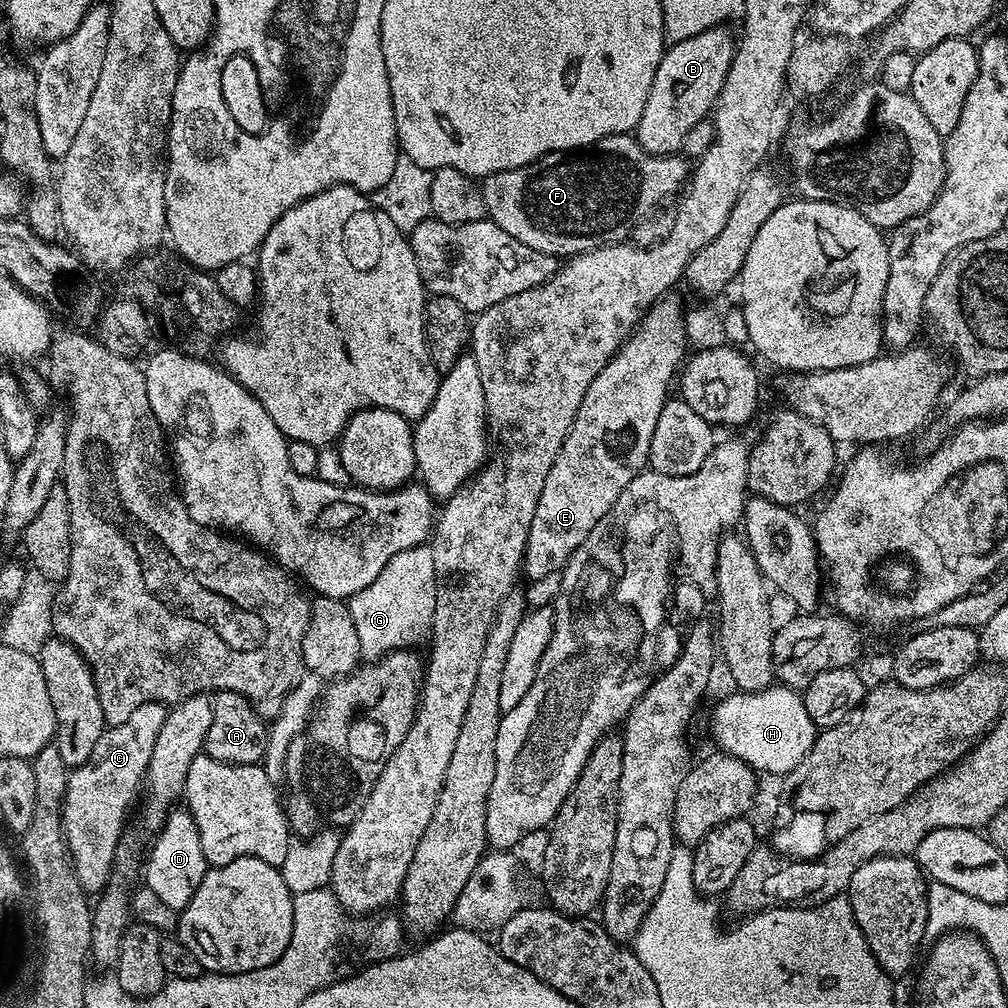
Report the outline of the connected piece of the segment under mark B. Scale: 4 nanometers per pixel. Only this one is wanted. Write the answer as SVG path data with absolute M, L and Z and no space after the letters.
M727 27L711 28L694 38L669 43L664 56L654 70L654 82L650 82L650 94L646 94L646 106L642 118L638 118L634 129L636 141L655 156L670 156L684 147L687 135L698 122L709 119L716 107L726 74L736 52L734 36Z

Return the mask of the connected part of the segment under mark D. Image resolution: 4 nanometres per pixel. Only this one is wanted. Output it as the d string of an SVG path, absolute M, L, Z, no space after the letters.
M173 810L168 814L168 821L155 833L153 844L142 864L142 880L166 906L177 910L185 908L194 898L194 890L208 873L209 863L202 854L202 842L198 838L198 826L194 826L194 818L186 810Z

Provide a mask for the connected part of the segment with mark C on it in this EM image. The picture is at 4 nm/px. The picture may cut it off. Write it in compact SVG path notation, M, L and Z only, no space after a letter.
M163 704L138 706L126 722L113 728L105 727L98 746L94 746L94 754L90 754L82 767L69 771L62 810L64 841L68 843L72 868L85 893L99 894L110 882L120 838L126 832L124 819L128 816L128 807L131 804L133 807L141 791L144 774L154 754L154 741L167 717L168 708Z

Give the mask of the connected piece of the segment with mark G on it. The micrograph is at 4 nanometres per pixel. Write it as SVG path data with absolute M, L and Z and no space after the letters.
M423 544L394 554L378 577L365 590L349 597L348 609L358 633L361 657L375 662L393 651L415 649L429 637L434 606L437 604L437 579L431 545Z

